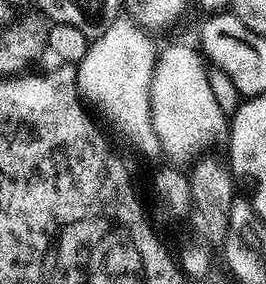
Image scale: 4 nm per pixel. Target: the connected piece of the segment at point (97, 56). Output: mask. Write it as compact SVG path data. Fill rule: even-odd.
M117 16L104 34L89 43L86 54L76 66L76 86L81 97L87 103L94 103L124 141L148 158L160 158L162 148L150 116L151 78L158 46L145 36L143 28L134 23L131 16Z

